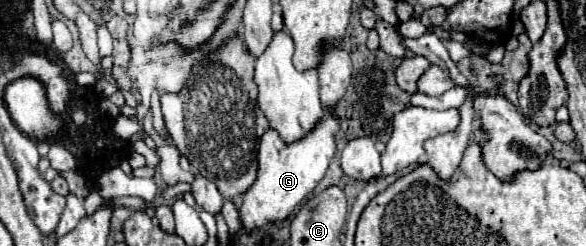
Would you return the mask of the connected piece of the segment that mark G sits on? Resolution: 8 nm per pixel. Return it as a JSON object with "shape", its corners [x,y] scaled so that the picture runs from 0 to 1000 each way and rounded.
{"shape":[[[558,443],[548,492],[520,549],[520,565],[486,581],[473,549],[473,533],[456,524],[442,573],[442,711],[432,760],[415,793],[415,833],[408,850],[408,882],[415,923],[449,923],[462,898],[486,890],[497,858],[538,768],[538,752],[551,728],[561,654],[572,630],[572,541],[578,533],[582,484],[572,467],[572,443]]]}

